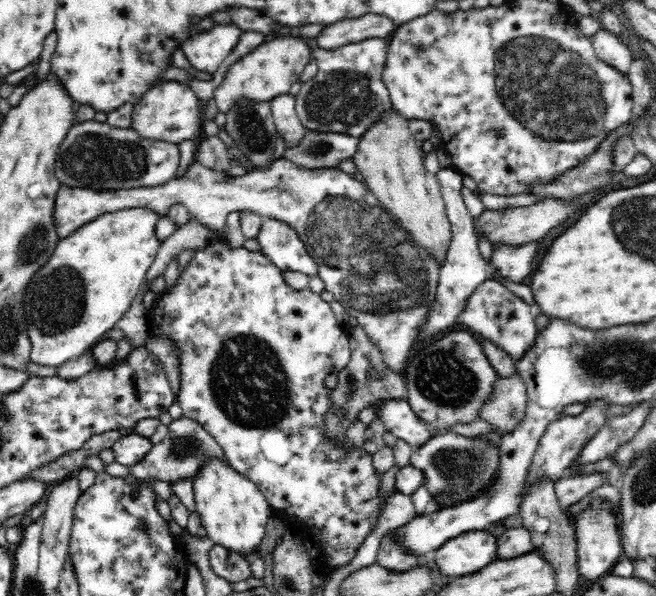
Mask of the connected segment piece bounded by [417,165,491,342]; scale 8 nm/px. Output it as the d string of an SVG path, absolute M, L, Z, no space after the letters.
M442 165L436 174L436 178L441 186L447 217L451 224L451 243L440 267L436 301L432 306L428 325L425 327L423 334L417 339L417 342L429 336L434 336L434 334L440 334L440 332L452 327L456 323L456 318L460 317L462 312L465 312L470 296L491 277L490 266L486 264L478 249L478 238L474 232L472 217L462 201L462 195L460 195L460 190L464 186L463 175L451 166Z

